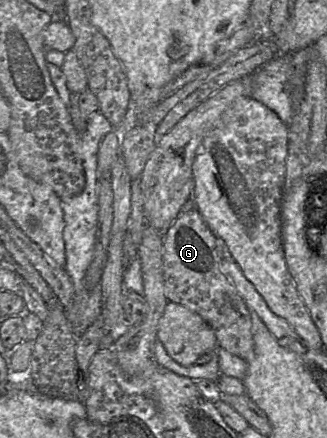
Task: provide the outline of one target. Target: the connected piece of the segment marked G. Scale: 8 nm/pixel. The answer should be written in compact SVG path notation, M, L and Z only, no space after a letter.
M196 209L182 212L164 235L163 277L168 301L200 315L213 329L220 348L250 362L254 357L252 320L245 301L221 272L223 258L232 258Z

